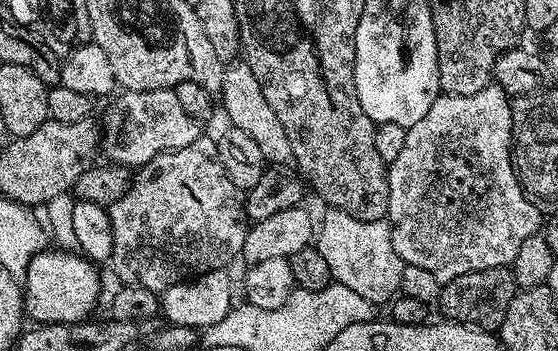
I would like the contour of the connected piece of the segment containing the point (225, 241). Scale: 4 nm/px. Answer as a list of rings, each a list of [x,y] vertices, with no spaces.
[[[213,137],[192,140],[188,148],[164,152],[137,167],[128,192],[108,207],[112,220],[112,269],[123,284],[139,286],[155,292],[172,284],[197,278],[213,270],[226,270],[229,262],[241,255],[248,229],[244,192],[228,180],[224,164],[220,164],[218,144]]]

